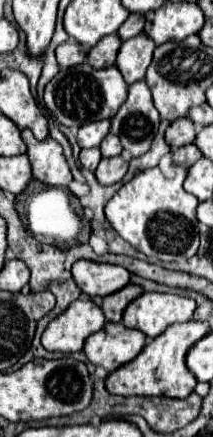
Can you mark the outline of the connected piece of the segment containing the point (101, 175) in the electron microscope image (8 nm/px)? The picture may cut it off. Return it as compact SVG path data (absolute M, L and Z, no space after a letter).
M113 157L113 159L101 159L95 177L101 185L113 185L117 181L123 179L123 175L127 173L127 161L123 161L123 157Z

